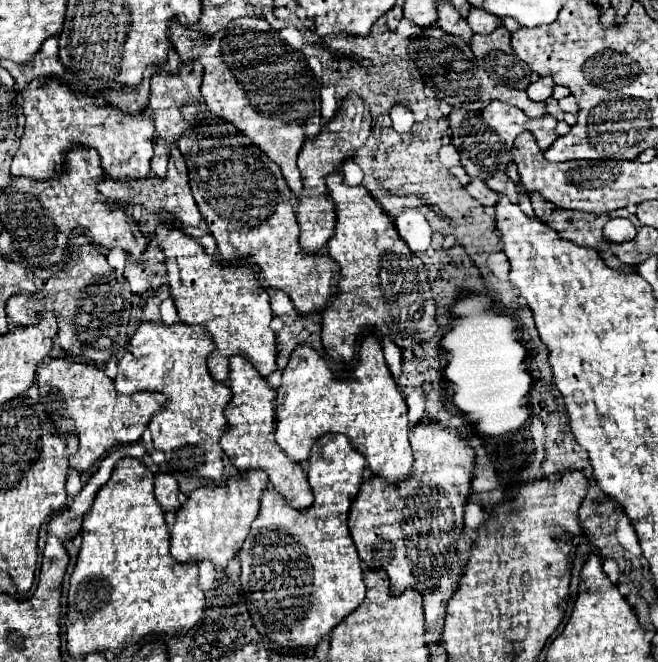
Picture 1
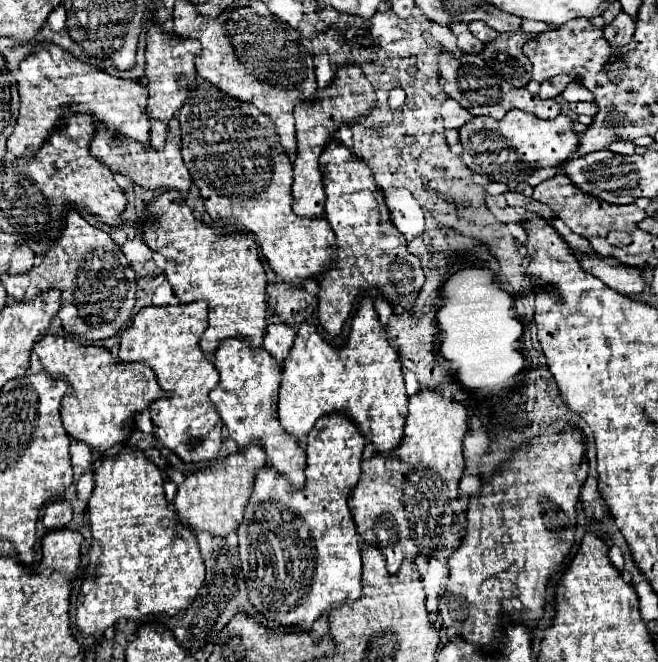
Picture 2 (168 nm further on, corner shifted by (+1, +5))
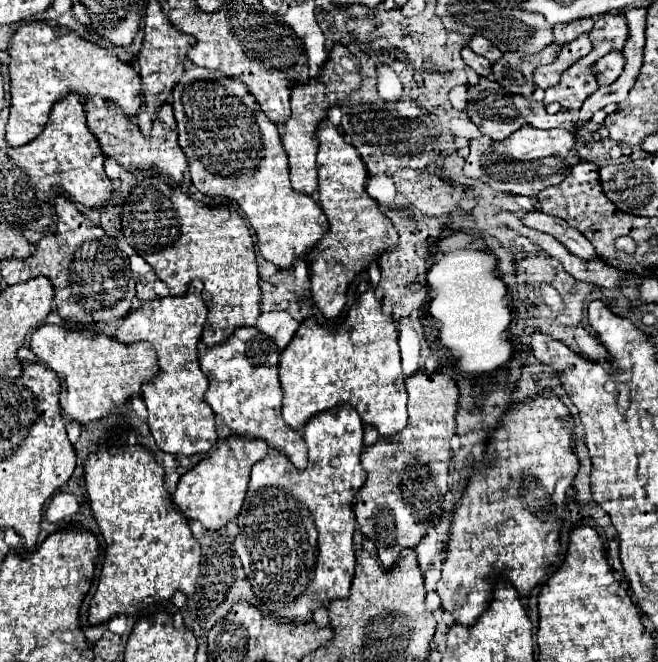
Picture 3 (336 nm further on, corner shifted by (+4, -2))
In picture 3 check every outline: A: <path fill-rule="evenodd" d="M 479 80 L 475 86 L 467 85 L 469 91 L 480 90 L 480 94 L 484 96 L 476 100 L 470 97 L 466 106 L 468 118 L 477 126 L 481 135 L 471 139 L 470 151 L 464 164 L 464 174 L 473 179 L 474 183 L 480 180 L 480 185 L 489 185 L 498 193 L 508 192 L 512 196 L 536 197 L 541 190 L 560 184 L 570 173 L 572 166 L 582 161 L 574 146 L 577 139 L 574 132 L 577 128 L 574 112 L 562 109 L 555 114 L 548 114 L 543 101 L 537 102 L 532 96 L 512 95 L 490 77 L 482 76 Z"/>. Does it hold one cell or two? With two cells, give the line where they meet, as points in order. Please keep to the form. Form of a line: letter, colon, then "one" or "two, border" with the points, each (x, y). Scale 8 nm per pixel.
A: two, border (573, 131), (561, 127), (541, 129), (523, 123), (502, 139), (481, 135)

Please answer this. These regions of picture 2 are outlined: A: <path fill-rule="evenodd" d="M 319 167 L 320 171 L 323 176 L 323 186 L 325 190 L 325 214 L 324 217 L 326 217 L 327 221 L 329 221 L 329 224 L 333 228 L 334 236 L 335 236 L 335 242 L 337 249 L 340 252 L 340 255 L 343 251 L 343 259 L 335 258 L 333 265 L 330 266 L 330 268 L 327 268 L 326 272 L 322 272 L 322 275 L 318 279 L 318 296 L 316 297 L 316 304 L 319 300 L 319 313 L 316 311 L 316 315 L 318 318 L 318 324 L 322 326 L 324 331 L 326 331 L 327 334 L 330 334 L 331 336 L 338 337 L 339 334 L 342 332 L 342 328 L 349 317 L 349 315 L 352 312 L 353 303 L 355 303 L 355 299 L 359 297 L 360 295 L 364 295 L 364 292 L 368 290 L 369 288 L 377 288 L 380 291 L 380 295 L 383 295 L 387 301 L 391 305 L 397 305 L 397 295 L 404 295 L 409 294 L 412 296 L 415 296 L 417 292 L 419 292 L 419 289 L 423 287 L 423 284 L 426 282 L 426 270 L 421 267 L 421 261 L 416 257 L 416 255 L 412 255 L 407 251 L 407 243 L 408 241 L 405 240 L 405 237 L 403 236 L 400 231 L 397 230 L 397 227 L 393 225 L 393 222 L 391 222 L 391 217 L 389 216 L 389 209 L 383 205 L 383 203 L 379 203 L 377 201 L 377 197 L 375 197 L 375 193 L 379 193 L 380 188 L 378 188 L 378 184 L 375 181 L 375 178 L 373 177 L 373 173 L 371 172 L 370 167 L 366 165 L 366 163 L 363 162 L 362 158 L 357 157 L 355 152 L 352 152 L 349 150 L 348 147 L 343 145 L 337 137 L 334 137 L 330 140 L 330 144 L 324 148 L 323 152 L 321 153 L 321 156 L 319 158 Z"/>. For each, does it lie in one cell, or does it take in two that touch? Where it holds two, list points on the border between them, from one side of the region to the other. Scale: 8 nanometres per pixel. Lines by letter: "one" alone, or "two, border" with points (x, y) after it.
A: one

